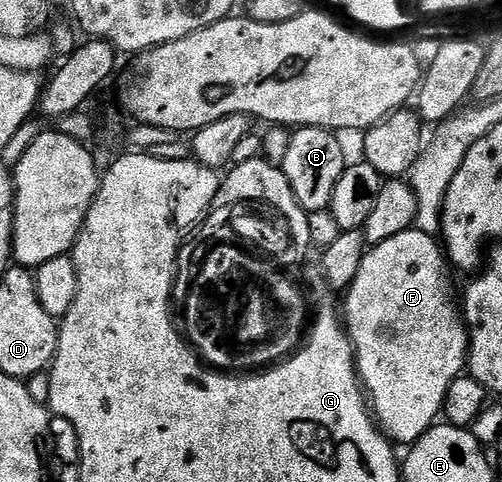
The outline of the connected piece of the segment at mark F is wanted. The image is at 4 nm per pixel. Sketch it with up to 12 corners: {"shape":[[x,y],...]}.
{"shape":[[373,246],[344,328],[379,429],[442,417],[470,334],[443,246]]}

